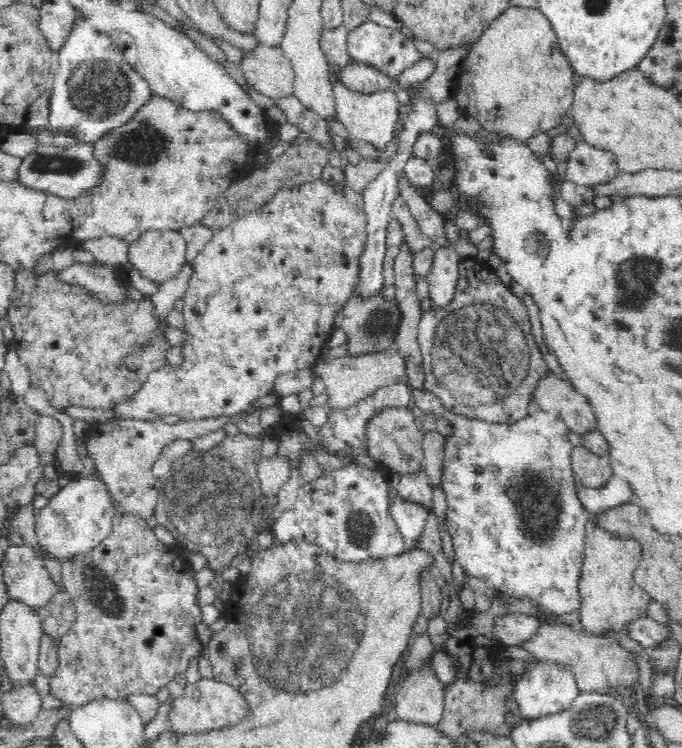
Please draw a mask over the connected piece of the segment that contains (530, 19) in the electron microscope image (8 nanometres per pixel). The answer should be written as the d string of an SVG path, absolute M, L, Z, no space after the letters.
M508 4L508 6L489 24L489 27L485 28L479 34L476 44L468 51L466 62L468 62L468 78L470 78L470 94L468 94L468 96L470 96L470 102L472 102L472 104L466 106L466 110L470 110L469 114L476 117L486 130L499 132L506 138L524 142L524 140L536 135L539 131L546 131L549 128L552 128L552 126L560 124L563 114L566 113L569 104L572 102L572 86L575 74L574 65L570 63L568 57L562 52L555 30L552 28L552 23L539 8Z

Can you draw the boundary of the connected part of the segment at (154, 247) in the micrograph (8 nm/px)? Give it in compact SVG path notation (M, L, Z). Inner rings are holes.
M172 229L145 232L129 245L129 262L156 284L175 278L188 262L186 237Z

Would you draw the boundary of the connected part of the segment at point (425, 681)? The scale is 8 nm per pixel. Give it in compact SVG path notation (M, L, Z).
M428 663L406 675L397 686L398 719L434 727L443 711L442 684Z

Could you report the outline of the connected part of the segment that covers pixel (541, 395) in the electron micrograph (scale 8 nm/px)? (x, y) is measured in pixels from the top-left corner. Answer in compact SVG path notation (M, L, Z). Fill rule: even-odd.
M540 380L539 388L536 388L535 400L539 408L548 408L548 411L556 413L567 422L570 430L585 435L592 431L598 431L598 418L590 404L590 400L580 392L574 391L572 386L564 386L568 382L556 382Z

